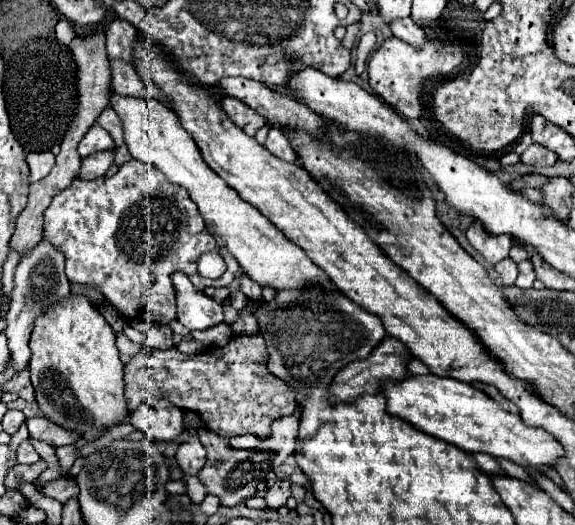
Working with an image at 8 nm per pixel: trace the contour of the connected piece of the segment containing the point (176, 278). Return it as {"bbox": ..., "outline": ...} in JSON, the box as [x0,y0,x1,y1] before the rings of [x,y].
{"bbox":[171,272,223,330],"outline":[[[183,272],[171,276],[177,290],[177,320],[189,330],[207,330],[223,322],[223,304],[193,288]]]}

